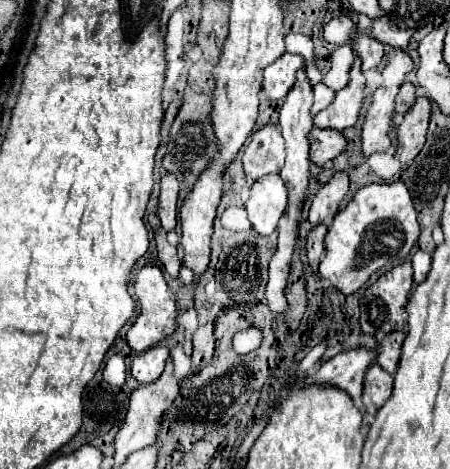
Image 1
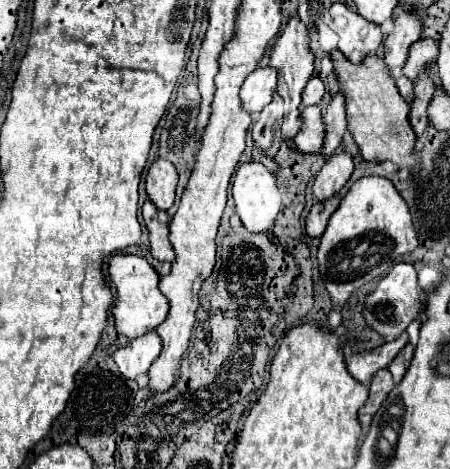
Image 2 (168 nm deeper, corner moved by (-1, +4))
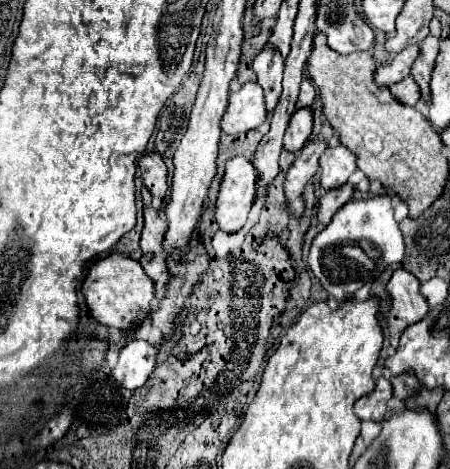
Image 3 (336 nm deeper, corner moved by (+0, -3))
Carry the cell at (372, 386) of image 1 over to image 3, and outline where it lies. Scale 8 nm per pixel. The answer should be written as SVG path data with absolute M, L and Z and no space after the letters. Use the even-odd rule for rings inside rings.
M379 377L375 383L375 389L371 393L367 393L365 397L357 399L355 403L355 415L365 421L381 421L387 415L387 403L393 397L393 389L391 383L385 377Z

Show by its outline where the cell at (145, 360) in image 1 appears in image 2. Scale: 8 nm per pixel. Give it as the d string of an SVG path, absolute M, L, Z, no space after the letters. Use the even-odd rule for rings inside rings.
M148 332L146 336L132 340L126 348L116 350L114 362L126 378L136 380L138 376L148 372L148 368L152 366L160 352L162 352L160 336L156 332Z

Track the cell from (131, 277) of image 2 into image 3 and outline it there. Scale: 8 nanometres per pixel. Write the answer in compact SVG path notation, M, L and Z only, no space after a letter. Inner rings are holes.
M111 253L95 261L83 279L81 291L85 295L89 313L101 325L113 327L113 329L133 327L133 323L137 323L137 319L141 319L145 311L151 311L151 301L155 297L155 285L145 275L143 267L135 259L125 257L121 253Z

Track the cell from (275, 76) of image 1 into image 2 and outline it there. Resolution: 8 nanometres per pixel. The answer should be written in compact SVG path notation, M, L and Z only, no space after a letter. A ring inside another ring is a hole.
M272 66L256 68L242 84L240 90L242 106L248 108L248 112L252 112L254 116L258 116L258 112L262 112L262 108L270 104L270 100L274 98L278 90L278 78L280 72Z

